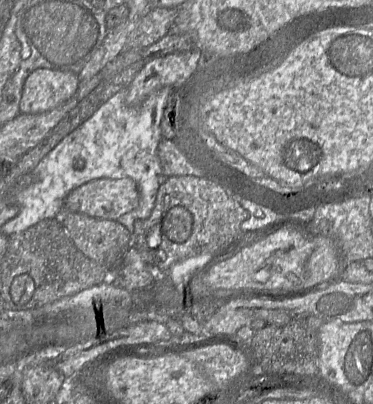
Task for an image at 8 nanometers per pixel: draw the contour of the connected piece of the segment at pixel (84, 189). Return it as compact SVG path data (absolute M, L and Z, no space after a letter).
M100 178L72 190L65 198L64 208L95 218L117 220L136 209L139 201L139 187L132 178Z

